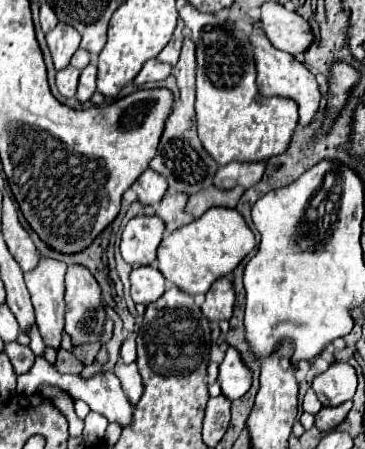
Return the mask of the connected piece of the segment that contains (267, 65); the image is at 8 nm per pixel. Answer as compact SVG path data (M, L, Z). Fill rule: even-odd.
M254 25L252 33L250 33L250 41L254 45L254 55L256 55L256 69L258 69L256 83L260 87L260 93L264 97L290 97L290 99L294 99L300 107L298 123L302 127L306 127L314 119L314 115L320 107L320 99L322 99L316 77L302 63L298 63L292 55L278 51L276 47L270 45L270 41L266 37L258 35L258 25Z

